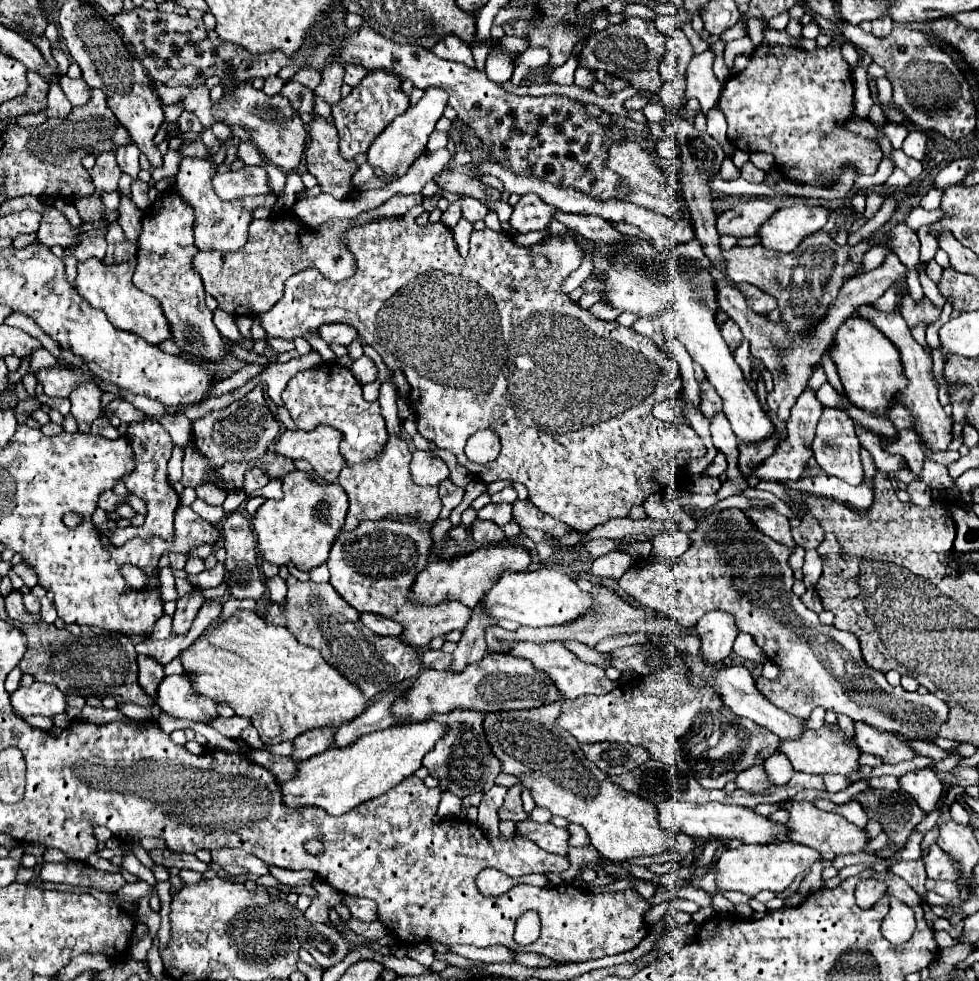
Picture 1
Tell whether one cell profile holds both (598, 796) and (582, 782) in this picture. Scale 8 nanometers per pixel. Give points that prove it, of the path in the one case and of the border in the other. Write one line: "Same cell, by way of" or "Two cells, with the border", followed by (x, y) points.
Same cell, by way of (595, 804)

